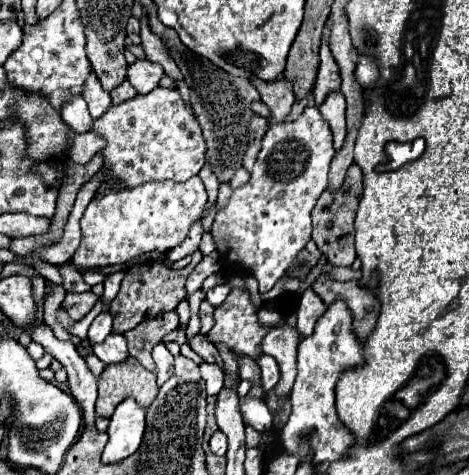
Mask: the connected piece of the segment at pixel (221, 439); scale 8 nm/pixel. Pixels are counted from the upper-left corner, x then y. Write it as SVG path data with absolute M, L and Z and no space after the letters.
M217 430L217 432L211 436L209 446L211 446L211 452L213 452L213 454L225 456L225 452L227 452L227 436L223 436L223 432Z

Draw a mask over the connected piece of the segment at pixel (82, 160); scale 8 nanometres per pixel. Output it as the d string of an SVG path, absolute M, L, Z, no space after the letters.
M94 132L78 134L73 142L70 158L74 163L85 165L106 145L106 141Z

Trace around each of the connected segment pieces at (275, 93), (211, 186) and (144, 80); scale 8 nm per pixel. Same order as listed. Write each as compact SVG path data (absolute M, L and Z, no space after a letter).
M253 78L251 84L257 88L261 94L261 100L269 106L273 118L269 120L271 124L281 124L285 116L291 112L295 94L293 94L293 84L287 82L285 78L277 78L275 82L263 82L259 78Z
M205 164L205 168L199 172L199 176L201 176L201 180L203 180L203 184L205 184L205 188L207 188L207 194L209 194L209 202L207 202L207 208L205 208L205 212L203 212L203 216L209 212L209 208L215 204L215 200L217 200L217 190L219 190L219 180L217 180L217 176L211 172L211 168Z
M137 60L127 68L127 80L135 86L139 94L149 94L153 88L157 88L161 76L163 68L149 60Z

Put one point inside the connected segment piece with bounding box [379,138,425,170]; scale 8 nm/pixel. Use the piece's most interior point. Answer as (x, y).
(399, 154)

